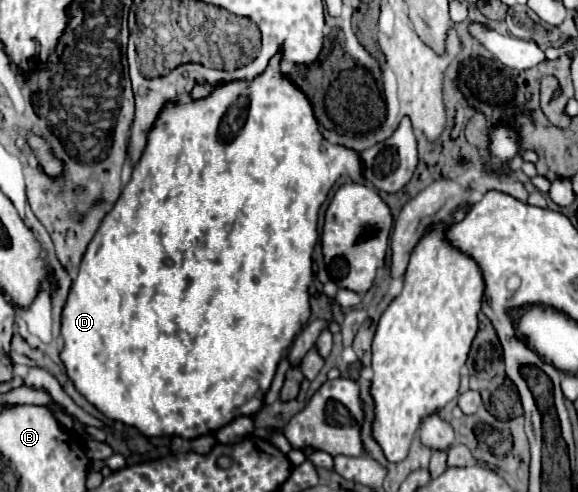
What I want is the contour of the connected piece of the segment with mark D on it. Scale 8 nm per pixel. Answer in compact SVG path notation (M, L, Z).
M280 56L272 58L268 70L252 82L230 82L212 90L204 100L190 100L188 104L164 106L152 132L148 146L134 168L132 180L124 186L114 208L104 216L82 258L76 280L72 282L66 306L62 310L62 350L60 360L66 366L76 390L106 418L118 420L136 428L146 438L152 436L180 436L192 440L204 434L218 432L238 416L254 416L262 410L264 398L274 380L278 362L310 318L309 286L313 281L313 252L318 240L318 210L326 200L330 188L340 176L352 180L362 178L362 160L358 152L332 146L318 130L308 98L278 70Z

